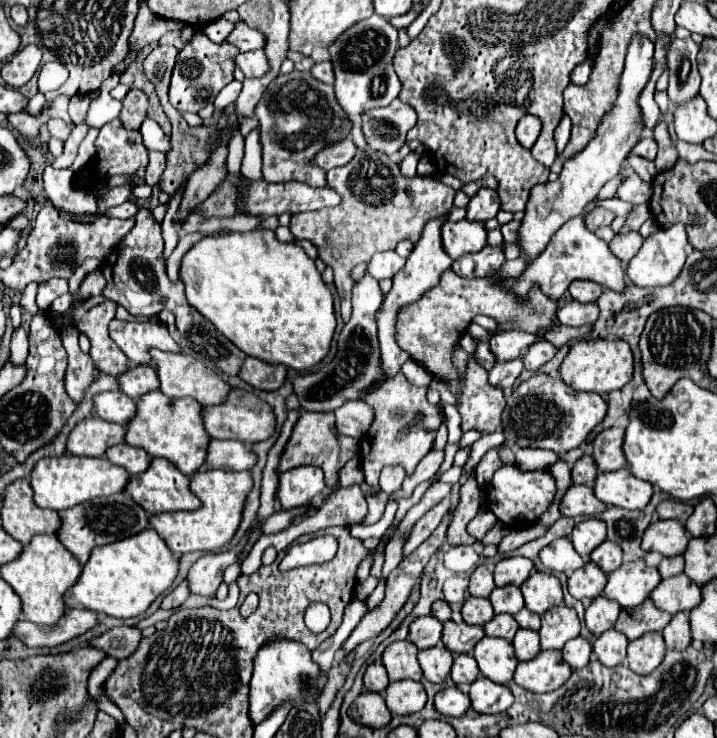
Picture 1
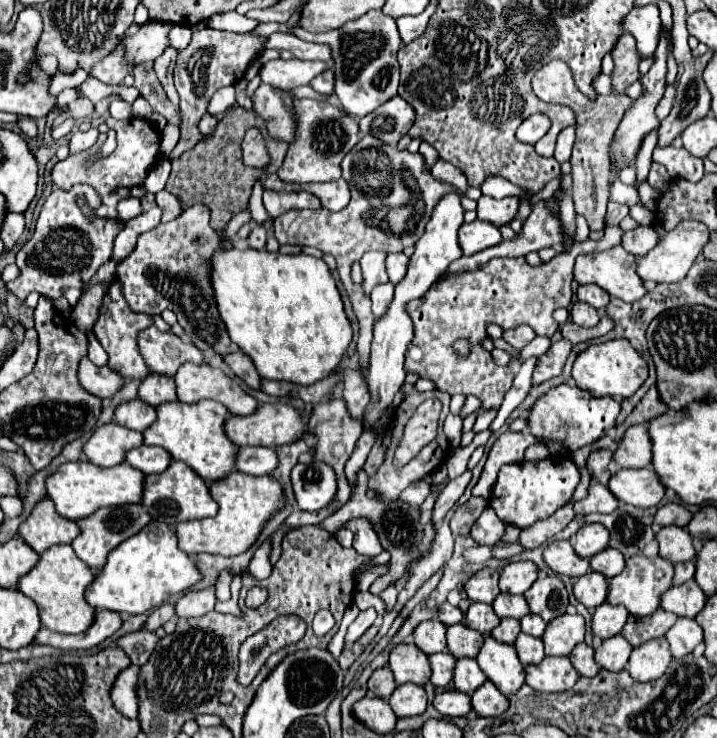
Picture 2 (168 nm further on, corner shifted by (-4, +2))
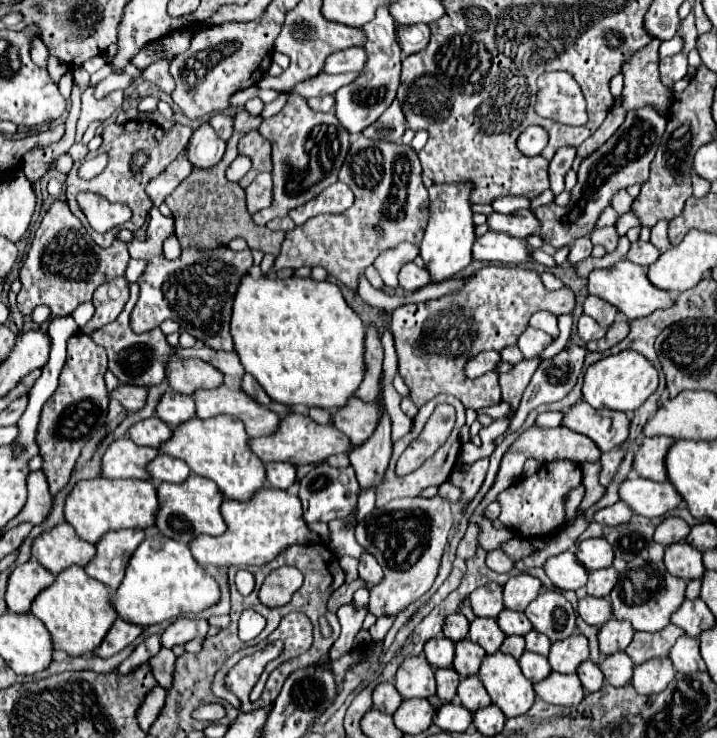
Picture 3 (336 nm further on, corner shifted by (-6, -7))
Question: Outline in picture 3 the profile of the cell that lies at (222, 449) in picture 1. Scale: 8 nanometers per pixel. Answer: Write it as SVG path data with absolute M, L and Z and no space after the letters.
M266 465L266 485L276 489L288 489L296 481L294 465Z

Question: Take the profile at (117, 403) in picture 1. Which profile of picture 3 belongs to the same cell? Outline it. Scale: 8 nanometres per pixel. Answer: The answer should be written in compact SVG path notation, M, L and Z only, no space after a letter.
M150 417L150 419L138 421L128 429L128 437L136 445L146 445L146 447L156 447L156 449L160 447L160 443L170 439L170 435L172 435L170 425L160 421L160 417Z

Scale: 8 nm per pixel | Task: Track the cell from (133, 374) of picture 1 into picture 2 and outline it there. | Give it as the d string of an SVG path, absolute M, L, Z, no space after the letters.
M150 374L142 386L140 386L140 400L144 400L150 406L160 406L164 402L176 402L176 384L170 376L160 376L160 374Z

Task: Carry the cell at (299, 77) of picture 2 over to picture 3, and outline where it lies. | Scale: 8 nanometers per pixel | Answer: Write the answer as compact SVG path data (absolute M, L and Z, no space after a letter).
M318 73L318 77L312 77L310 81L300 81L298 85L294 85L294 89L286 91L288 93L298 93L304 99L310 97L322 97L328 93L336 93L342 85L348 85L350 81L356 79L358 73L342 73L342 75L326 75L326 73Z

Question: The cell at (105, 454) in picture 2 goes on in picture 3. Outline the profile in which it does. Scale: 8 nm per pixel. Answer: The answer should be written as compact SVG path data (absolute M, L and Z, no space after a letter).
M128 437L116 439L102 457L102 477L106 479L148 479L146 463L158 455L158 449L134 445Z

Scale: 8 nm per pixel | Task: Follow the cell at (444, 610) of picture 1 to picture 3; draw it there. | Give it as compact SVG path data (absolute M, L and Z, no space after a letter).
M454 613L454 615L446 617L446 621L444 621L444 635L448 639L452 639L454 643L462 641L468 635L468 625L470 623L462 613Z

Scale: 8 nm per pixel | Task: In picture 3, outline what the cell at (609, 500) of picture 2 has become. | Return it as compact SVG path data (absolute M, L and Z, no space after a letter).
M618 501L618 503L614 503L614 505L610 505L610 507L604 507L604 509L600 509L600 511L594 513L594 521L596 521L596 523L610 525L610 527L622 525L622 523L626 523L630 517L632 517L632 511L630 511L630 507L628 507L624 501Z

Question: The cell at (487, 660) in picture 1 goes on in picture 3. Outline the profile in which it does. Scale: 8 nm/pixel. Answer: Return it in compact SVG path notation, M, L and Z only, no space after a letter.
M502 651L486 655L480 665L478 677L484 683L492 703L498 705L506 717L524 715L532 707L532 681L522 675L514 657L504 655Z

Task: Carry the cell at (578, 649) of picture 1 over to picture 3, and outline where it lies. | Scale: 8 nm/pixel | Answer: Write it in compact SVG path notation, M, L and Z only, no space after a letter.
M586 659L580 667L578 667L578 677L582 681L582 687L586 693L594 693L604 685L604 675L600 671L600 667L596 663L592 663L590 659Z

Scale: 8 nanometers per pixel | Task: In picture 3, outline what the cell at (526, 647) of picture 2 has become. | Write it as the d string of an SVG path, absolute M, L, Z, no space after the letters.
M524 651L524 655L520 657L518 663L520 663L522 673L524 673L532 683L542 681L542 679L552 671L546 657L542 657L542 655L538 655L538 653L530 653L530 651Z

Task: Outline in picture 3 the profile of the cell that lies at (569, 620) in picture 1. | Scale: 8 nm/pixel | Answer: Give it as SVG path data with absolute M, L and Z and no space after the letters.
M580 633L566 637L566 641L556 641L550 647L548 661L552 671L558 673L576 673L578 665L588 659L588 639Z

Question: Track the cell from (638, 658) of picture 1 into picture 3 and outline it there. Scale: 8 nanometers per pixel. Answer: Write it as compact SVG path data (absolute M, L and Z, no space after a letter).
M668 657L658 661L644 661L642 665L634 667L632 685L640 695L656 695L666 689L666 685L674 679L676 671Z

